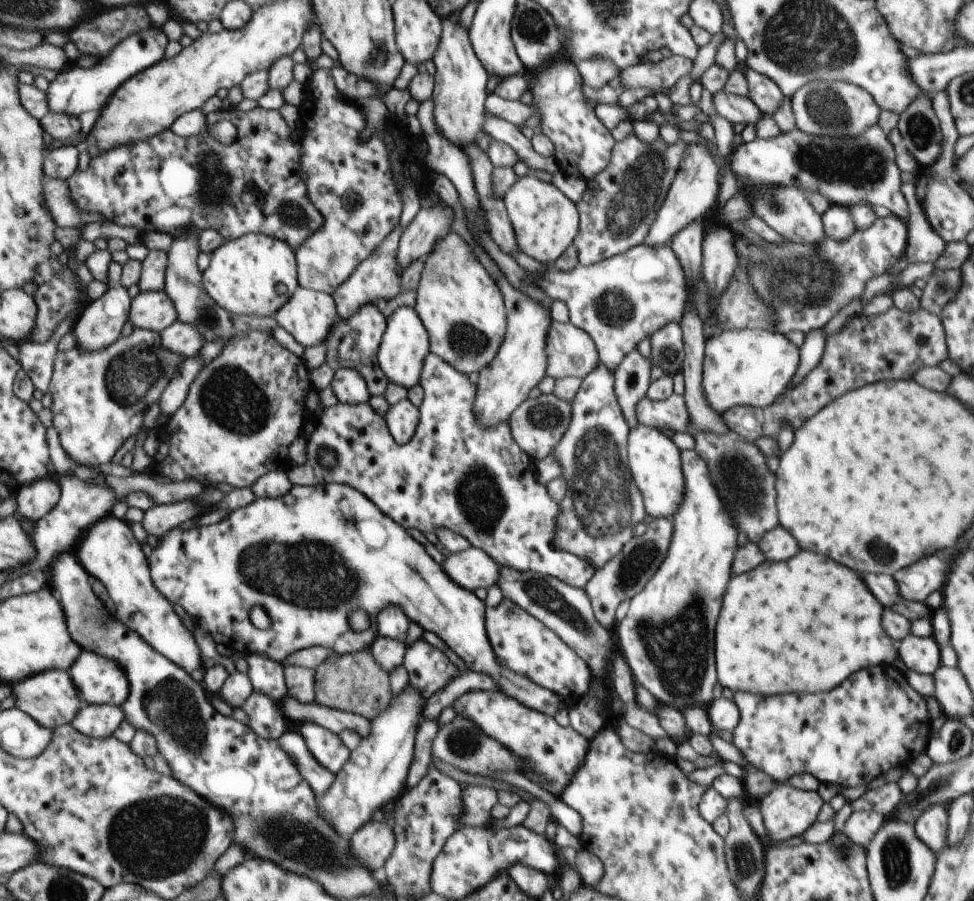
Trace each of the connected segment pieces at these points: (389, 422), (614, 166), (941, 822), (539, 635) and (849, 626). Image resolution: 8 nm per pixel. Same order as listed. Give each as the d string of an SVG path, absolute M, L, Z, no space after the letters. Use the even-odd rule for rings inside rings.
M406 398L390 405L384 418L392 439L398 445L404 445L415 434L419 422L418 407Z
M634 134L616 142L610 154L609 165L592 181L587 182L587 188L594 195L592 200L582 200L576 204L579 226L573 244L583 266L594 265L626 253L645 241L646 234L680 171L687 146L682 140L669 145L661 138L646 143Z
M931 805L921 812L914 826L919 838L937 854L947 846L949 831L948 807Z
M503 599L496 607L485 608L485 628L499 666L562 696L567 703L587 694L592 675L585 661L528 611Z
M800 550L794 558L786 562L762 562L758 568L734 576L734 582L730 582L730 590L725 590L726 602L722 602L722 618L718 618L718 678L722 678L722 687L733 692L746 690L746 692L758 692L758 694L786 694L786 692L828 692L836 688L846 676L858 672L860 668L871 668L876 664L894 664L899 658L897 645L886 634L882 627L882 618L885 608L878 602L876 596L870 592L858 572L834 562L832 558L826 558L816 552L804 552Z

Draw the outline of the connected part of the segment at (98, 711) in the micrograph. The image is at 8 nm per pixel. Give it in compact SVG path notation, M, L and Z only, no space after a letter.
M88 704L78 714L73 726L93 738L112 737L127 720L123 706Z

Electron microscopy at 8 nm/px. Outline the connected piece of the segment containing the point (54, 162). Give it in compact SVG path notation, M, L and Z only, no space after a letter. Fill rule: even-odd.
M66 146L48 152L45 161L46 175L68 181L80 168L81 151L81 146Z

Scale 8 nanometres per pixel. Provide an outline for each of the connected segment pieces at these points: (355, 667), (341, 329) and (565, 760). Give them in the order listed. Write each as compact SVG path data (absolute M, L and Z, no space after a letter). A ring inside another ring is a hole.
M363 649L346 655L335 654L317 670L316 701L372 720L387 709L394 698L389 674L390 672L381 666L370 650Z
M363 305L353 318L340 318L333 327L330 337L324 342L328 349L328 365L335 372L343 367L358 370L362 379L368 384L371 396L384 395L390 382L377 360L377 354L380 352L387 328L388 320L380 313L376 305Z
M471 691L460 696L453 707L457 715L467 717L487 736L493 737L511 752L532 764L540 786L560 796L571 782L576 769L583 764L589 741L569 725L562 727L554 717L531 710L502 691Z

